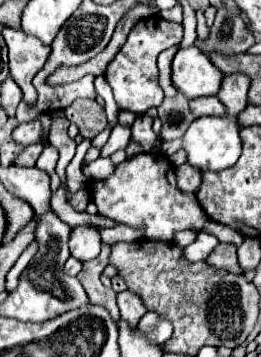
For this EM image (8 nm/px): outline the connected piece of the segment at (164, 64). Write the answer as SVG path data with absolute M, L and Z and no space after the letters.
M178 47L166 49L166 51L158 57L158 69L160 69L160 77L158 77L158 79L160 79L160 83L162 83L162 89L164 89L166 97L174 95L174 87L170 85L170 83L172 83L172 81L170 81L170 63L172 63L172 57L174 57L176 49L178 49Z

